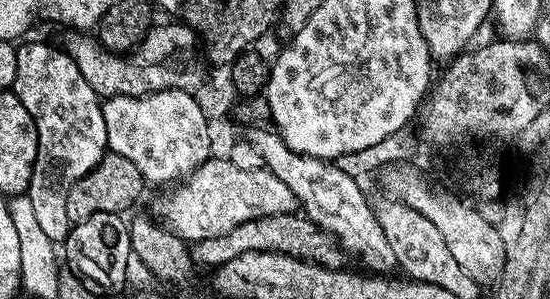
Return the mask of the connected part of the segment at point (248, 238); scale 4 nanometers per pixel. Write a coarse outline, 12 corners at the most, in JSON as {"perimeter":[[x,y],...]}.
{"perimeter":[[299,213],[274,214],[192,246],[214,269],[253,251],[344,270],[336,239]]}

